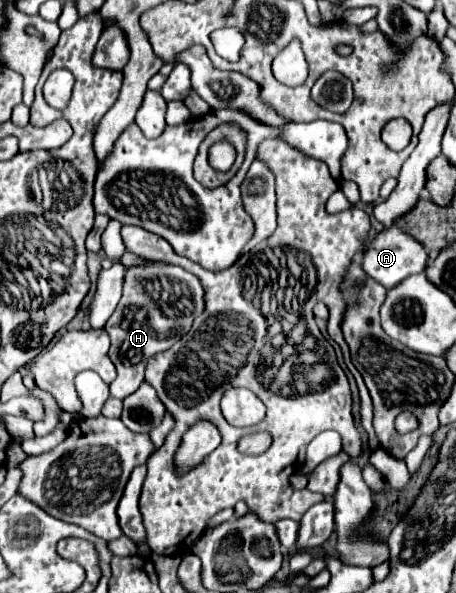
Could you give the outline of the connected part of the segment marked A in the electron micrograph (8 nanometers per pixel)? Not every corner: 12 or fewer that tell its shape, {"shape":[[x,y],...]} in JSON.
{"shape":[[396,225],[368,243],[362,269],[388,289],[428,255]]}

